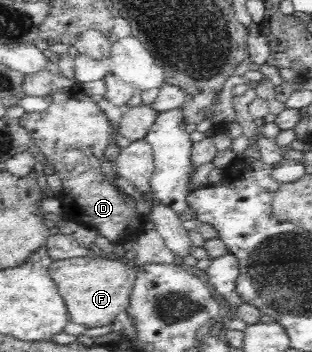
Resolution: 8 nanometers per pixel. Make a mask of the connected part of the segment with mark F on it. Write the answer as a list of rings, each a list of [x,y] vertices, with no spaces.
[[[88,256],[53,260],[48,273],[66,302],[69,319],[86,327],[109,325],[122,311],[126,312],[138,275],[129,263]]]

